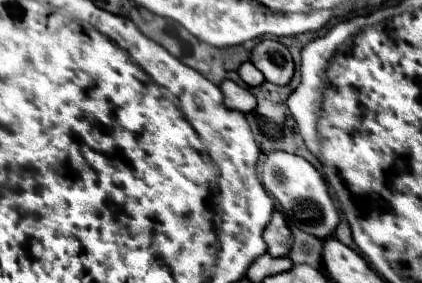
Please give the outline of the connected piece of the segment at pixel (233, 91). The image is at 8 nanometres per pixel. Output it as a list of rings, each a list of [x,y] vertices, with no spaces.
[[[224,80],[224,82],[220,84],[220,90],[222,90],[222,94],[224,94],[224,104],[226,104],[226,108],[238,110],[238,112],[244,112],[244,114],[256,108],[256,98],[254,98],[254,94],[252,94],[250,90],[246,90],[246,88],[238,86],[236,82]]]

